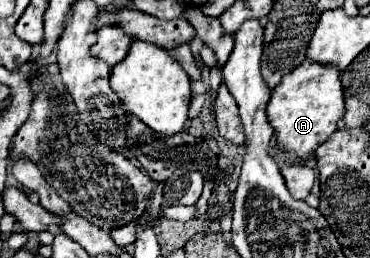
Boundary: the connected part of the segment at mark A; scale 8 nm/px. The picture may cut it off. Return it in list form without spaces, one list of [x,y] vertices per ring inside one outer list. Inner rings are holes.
[[[305,61],[291,73],[283,75],[267,103],[267,119],[275,129],[277,147],[301,159],[313,157],[315,149],[325,143],[343,119],[343,89],[339,69],[323,69],[315,61]]]

